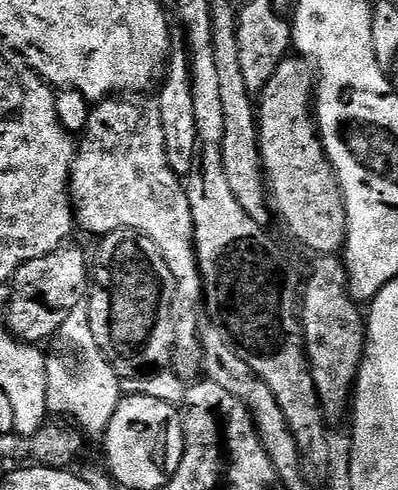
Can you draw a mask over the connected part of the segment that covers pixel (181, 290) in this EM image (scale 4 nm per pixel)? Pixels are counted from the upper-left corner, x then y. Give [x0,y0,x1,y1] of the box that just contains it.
[68,97,206,381]

